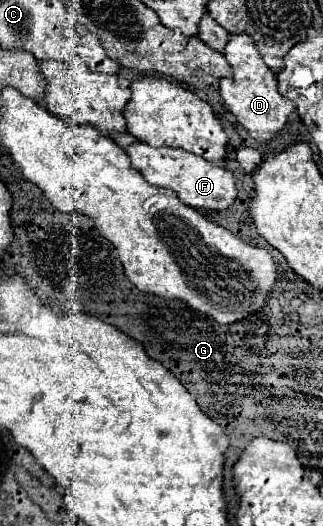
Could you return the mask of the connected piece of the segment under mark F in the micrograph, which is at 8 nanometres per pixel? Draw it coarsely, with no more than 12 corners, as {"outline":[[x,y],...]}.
{"outline":[[134,143],[132,167],[182,203],[228,209],[236,177],[184,149]]}

